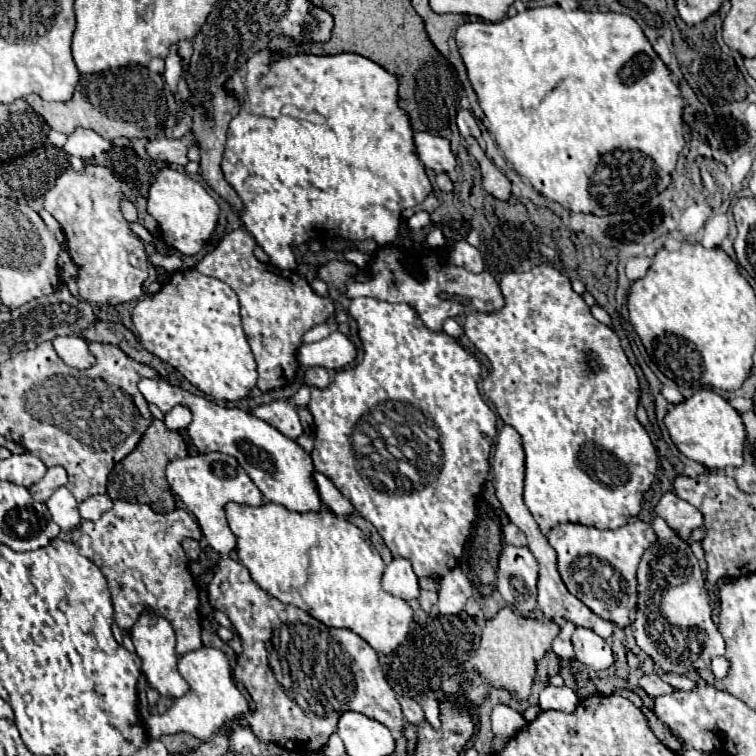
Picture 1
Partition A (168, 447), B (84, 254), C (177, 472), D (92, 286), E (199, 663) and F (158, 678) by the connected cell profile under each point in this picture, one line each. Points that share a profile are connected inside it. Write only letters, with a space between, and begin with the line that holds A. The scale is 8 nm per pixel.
A
B D
C
E
F

